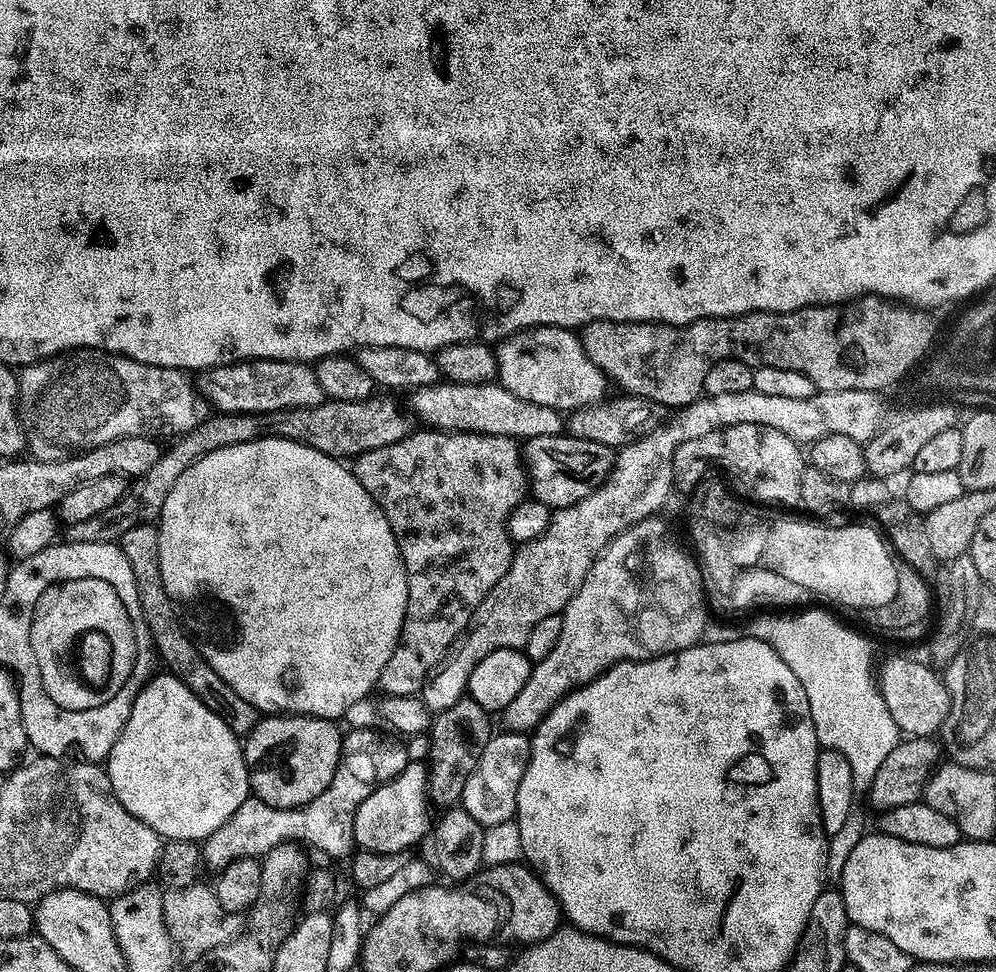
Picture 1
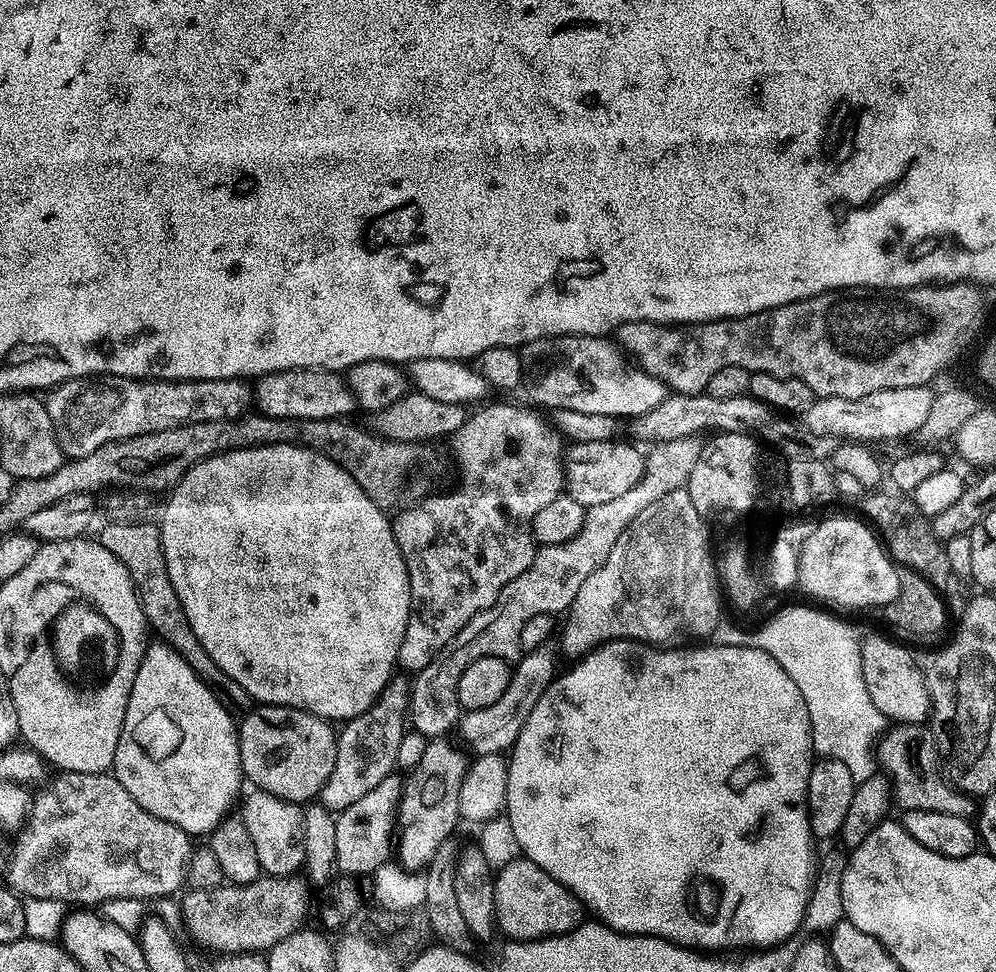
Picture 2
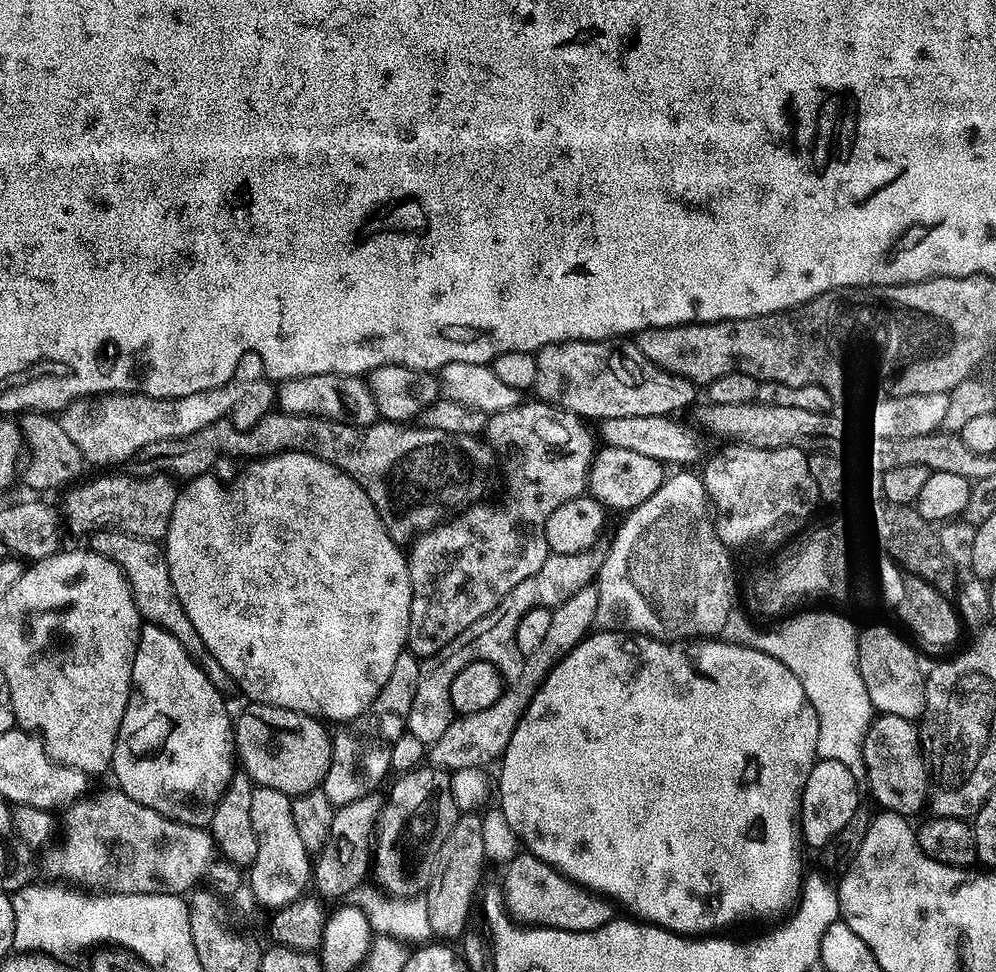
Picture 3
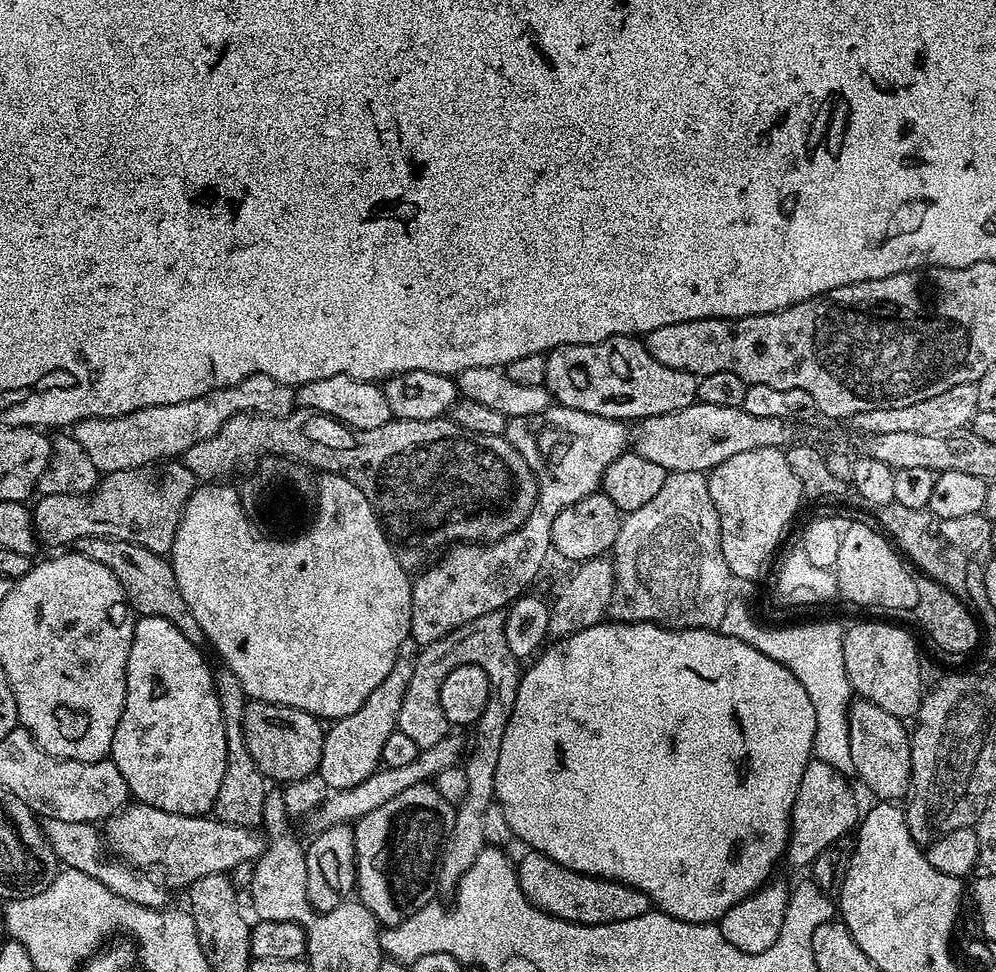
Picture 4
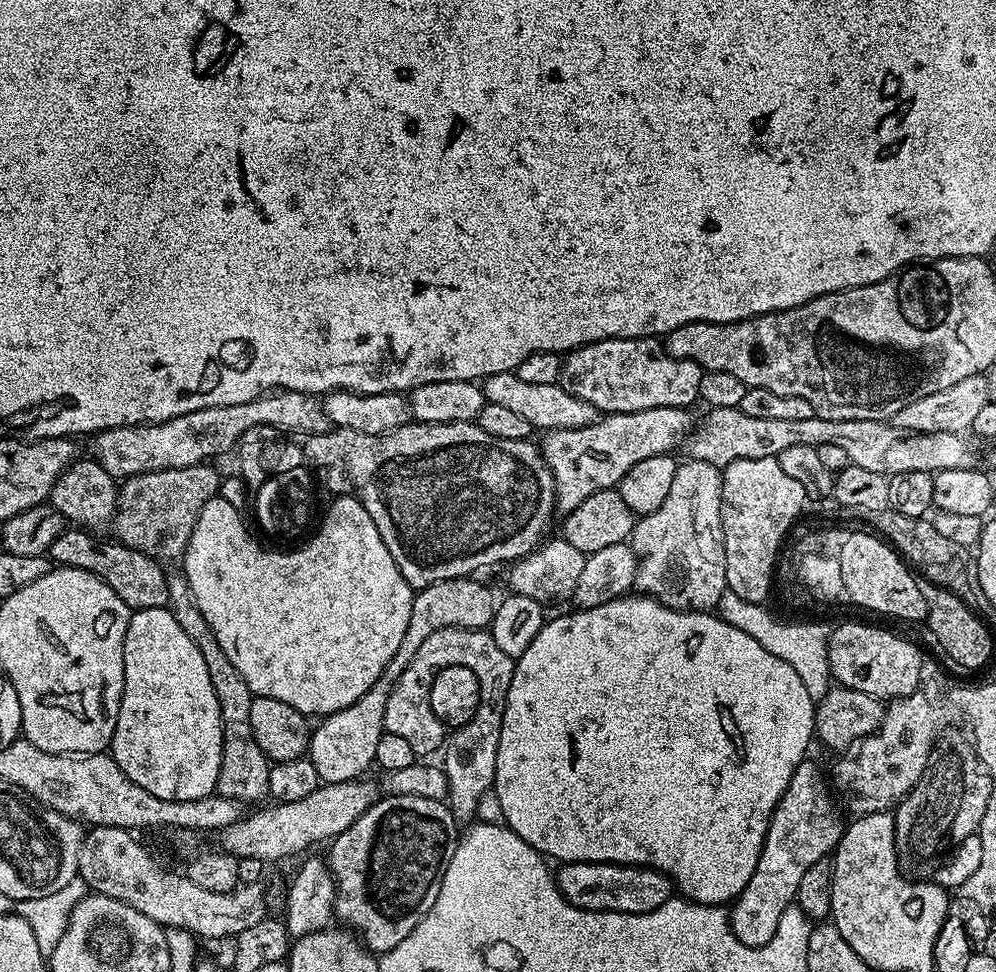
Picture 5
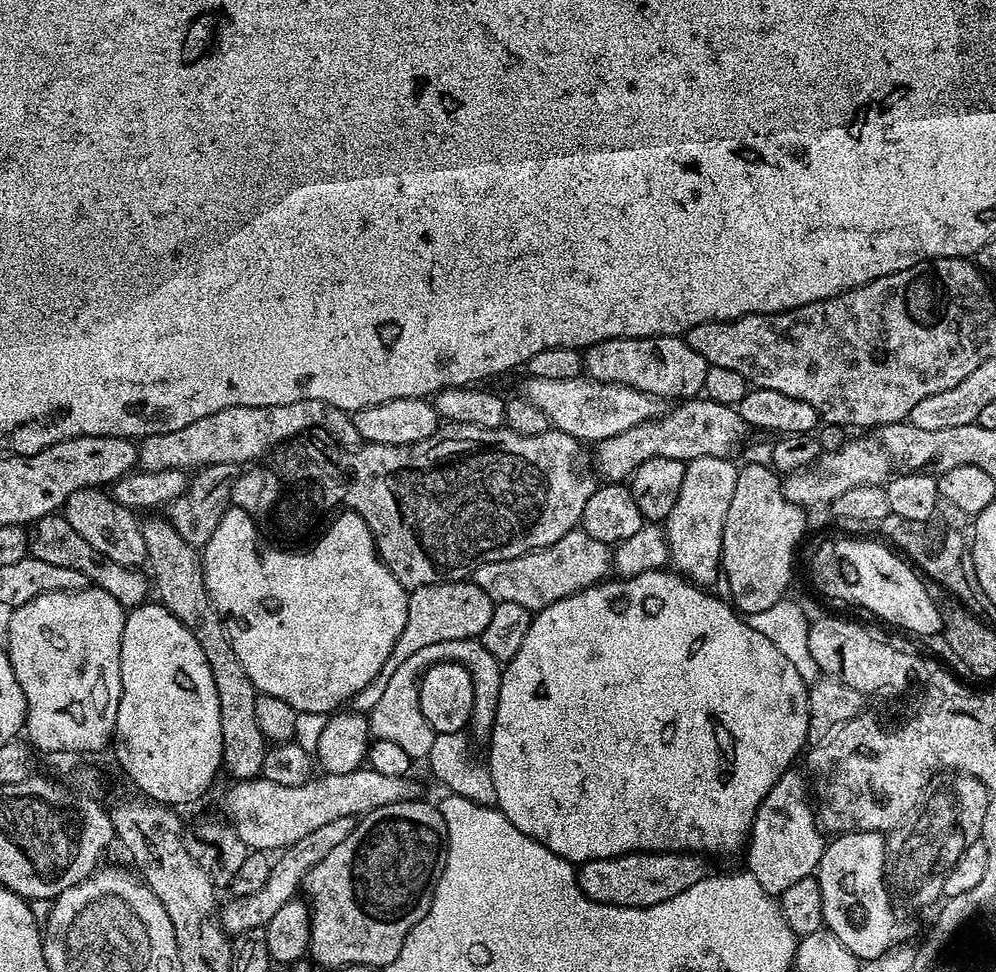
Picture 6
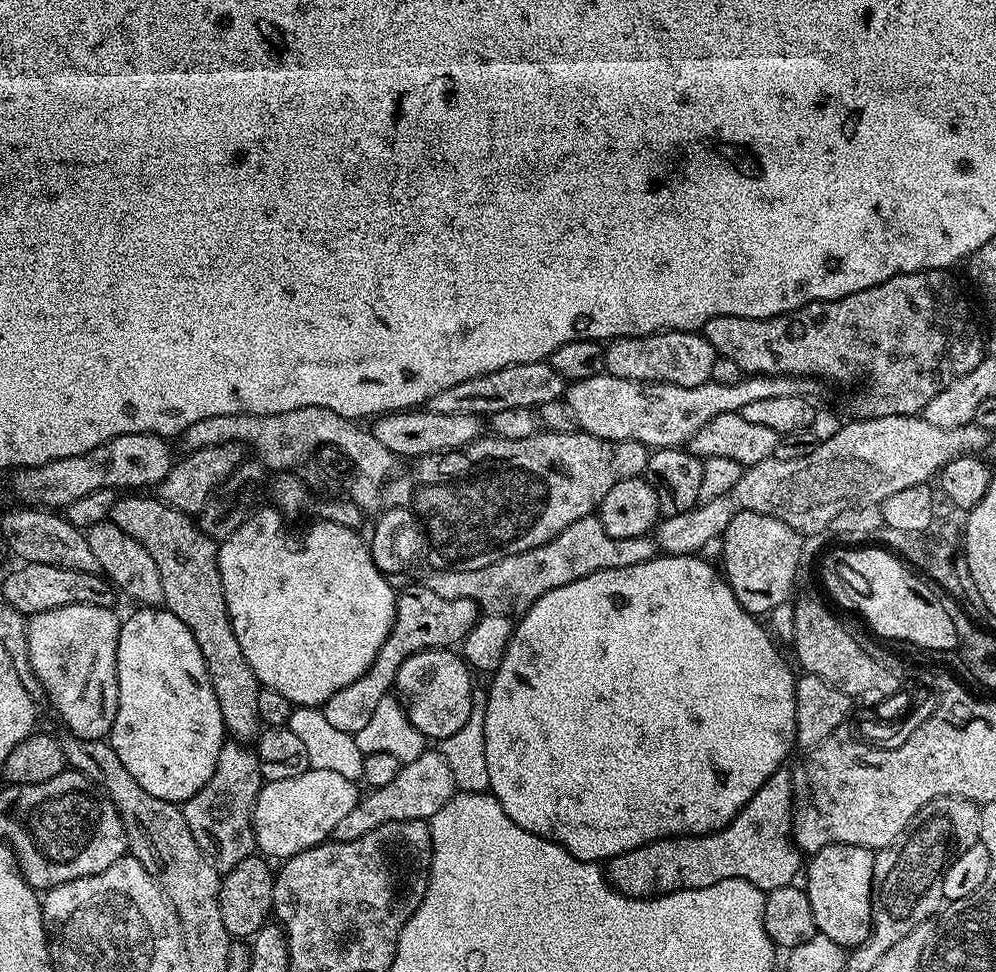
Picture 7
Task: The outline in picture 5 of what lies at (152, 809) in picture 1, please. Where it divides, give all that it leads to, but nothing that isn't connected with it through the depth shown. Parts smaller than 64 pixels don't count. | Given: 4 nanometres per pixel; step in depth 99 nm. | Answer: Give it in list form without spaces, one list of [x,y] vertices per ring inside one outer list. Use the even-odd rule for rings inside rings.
[[[167,607],[135,609],[129,615],[124,639],[124,693],[110,745],[112,760],[118,762],[130,782],[142,786],[142,790],[150,790],[154,798],[190,802],[216,792],[223,745],[218,694],[214,694],[214,682],[210,682],[210,670],[206,670],[198,646],[186,638],[186,630],[178,626]]]

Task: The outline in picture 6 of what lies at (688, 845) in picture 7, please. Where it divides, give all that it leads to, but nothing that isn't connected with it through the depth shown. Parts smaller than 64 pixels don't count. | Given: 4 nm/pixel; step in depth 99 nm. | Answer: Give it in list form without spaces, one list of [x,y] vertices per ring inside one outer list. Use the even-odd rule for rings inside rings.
[[[796,766],[786,769],[782,778],[774,782],[770,794],[762,798],[746,841],[747,871],[758,878],[762,890],[766,890],[773,898],[794,886],[794,882],[815,873],[826,843],[825,833],[816,819],[805,773],[801,769],[800,773],[798,769]],[[628,852],[614,858],[587,860],[579,865],[576,880],[581,890],[599,904],[649,908],[669,898],[678,898],[682,890],[690,890],[690,886],[702,882],[710,872],[703,858],[696,852]]]

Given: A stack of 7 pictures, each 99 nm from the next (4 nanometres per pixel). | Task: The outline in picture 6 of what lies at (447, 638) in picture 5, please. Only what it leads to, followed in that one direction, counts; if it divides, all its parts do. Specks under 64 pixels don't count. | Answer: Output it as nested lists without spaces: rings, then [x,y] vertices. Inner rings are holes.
[[[476,638],[439,640],[434,642],[434,646],[414,650],[414,654],[410,654],[410,658],[406,658],[403,665],[391,676],[388,692],[384,693],[372,711],[367,713],[371,735],[377,740],[395,742],[397,746],[402,746],[402,750],[406,750],[406,754],[410,754],[413,761],[420,762],[428,757],[437,733],[422,714],[420,680],[432,665],[451,663],[461,665],[470,674],[471,682],[474,683],[474,710],[471,712],[469,733],[473,739],[480,739],[480,742],[488,739],[497,717],[503,663],[494,658],[486,650],[486,646]]]

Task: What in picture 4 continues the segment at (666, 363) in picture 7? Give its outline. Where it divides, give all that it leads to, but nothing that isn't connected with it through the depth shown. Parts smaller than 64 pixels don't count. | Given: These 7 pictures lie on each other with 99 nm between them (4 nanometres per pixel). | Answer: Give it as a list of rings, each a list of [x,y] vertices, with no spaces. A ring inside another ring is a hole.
[[[612,336],[601,344],[567,344],[552,349],[544,356],[544,361],[546,378],[543,385],[557,405],[598,414],[611,420],[639,422],[647,416],[661,416],[674,410],[682,410],[698,400],[697,377],[689,372],[674,370],[670,366],[662,366],[662,362],[653,358],[639,339],[630,336]]]

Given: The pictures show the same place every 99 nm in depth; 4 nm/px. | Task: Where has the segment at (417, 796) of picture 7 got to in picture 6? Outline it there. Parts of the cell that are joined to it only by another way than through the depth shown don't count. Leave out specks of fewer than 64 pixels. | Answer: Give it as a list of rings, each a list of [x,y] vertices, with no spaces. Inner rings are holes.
[[[354,816],[334,818],[334,822],[326,822],[326,826],[318,826],[318,830],[306,834],[306,838],[298,838],[298,842],[294,842],[289,848],[283,849],[271,861],[272,869],[269,877],[260,890],[254,890],[254,894],[249,896],[229,899],[229,904],[224,908],[224,916],[222,908],[222,927],[224,931],[235,934],[263,929],[264,925],[270,922],[270,918],[274,918],[274,914],[278,914],[278,910],[282,910],[282,906],[286,906],[286,902],[293,900],[297,893],[301,891],[306,874],[310,869],[318,866],[318,862],[322,862],[322,858],[326,858],[326,854],[330,854],[330,850],[336,849],[344,839],[350,838],[356,821],[357,817]]]

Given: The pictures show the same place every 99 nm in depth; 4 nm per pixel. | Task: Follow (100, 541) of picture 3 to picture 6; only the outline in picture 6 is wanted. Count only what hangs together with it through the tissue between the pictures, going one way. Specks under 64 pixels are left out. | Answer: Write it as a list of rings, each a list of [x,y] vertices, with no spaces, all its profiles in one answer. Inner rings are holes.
[[[62,514],[43,516],[37,520],[30,532],[30,552],[35,559],[42,562],[50,562],[50,566],[66,566],[70,570],[78,570],[78,574],[86,574],[89,581],[95,587],[106,590],[125,610],[131,610],[137,604],[143,604],[150,596],[150,580],[147,575],[143,576],[143,571],[126,566],[118,566],[118,562],[110,562]]]

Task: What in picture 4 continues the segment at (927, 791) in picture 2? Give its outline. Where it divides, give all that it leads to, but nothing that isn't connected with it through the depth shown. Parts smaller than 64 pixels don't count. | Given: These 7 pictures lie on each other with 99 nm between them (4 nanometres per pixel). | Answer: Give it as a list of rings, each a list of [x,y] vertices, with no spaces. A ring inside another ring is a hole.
[[[857,699],[855,703],[849,707],[848,710],[848,737],[850,738],[850,758],[854,758],[854,773],[860,780],[869,788],[870,791],[876,795],[875,799],[880,802],[900,802],[909,795],[912,787],[912,741],[910,739],[910,732],[904,729],[905,721],[901,717],[894,714],[886,714],[886,710],[882,710],[882,706],[874,706],[874,702],[869,700]]]

